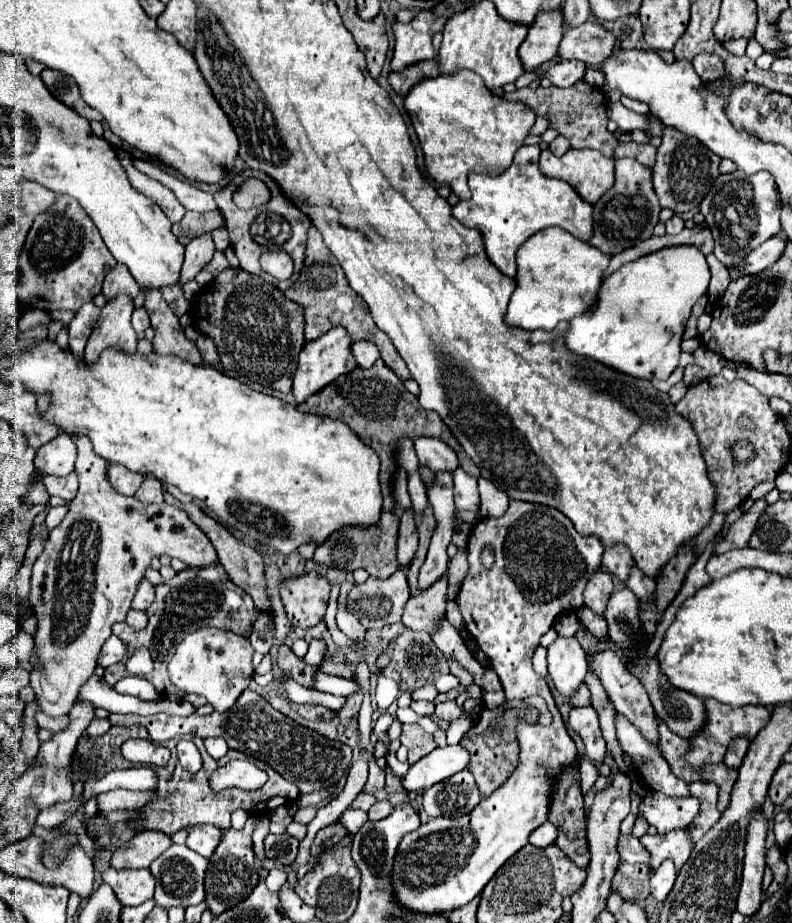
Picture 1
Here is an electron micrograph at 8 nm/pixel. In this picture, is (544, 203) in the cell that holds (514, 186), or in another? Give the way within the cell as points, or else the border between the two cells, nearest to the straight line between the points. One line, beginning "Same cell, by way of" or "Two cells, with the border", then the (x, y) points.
Same cell, by way of (530, 189)

